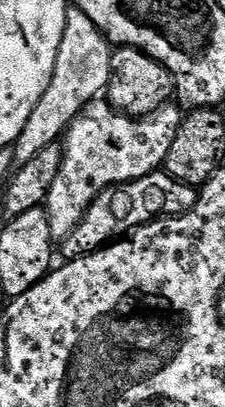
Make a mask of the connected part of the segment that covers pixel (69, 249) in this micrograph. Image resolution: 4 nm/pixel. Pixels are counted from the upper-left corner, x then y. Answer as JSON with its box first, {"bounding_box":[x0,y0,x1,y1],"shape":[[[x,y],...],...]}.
{"bounding_box":[60,171,198,261],"shape":[[[166,171],[143,175],[143,179],[135,179],[122,185],[115,185],[111,189],[104,189],[95,199],[95,203],[91,203],[79,225],[67,235],[65,241],[60,242],[60,256],[62,253],[65,261],[74,261],[89,253],[96,253],[98,249],[124,238],[140,225],[156,221],[158,217],[178,217],[191,211],[198,196],[196,188],[173,178]]]}

